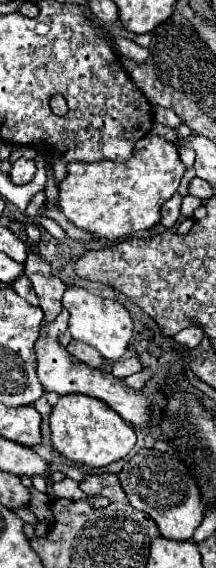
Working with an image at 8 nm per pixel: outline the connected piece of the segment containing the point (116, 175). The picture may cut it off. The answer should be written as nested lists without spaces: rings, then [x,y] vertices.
[[[148,134],[136,142],[134,156],[128,158],[128,162],[112,162],[112,160],[84,162],[84,164],[70,162],[66,178],[58,184],[58,206],[74,226],[78,226],[102,240],[118,240],[132,232],[152,228],[154,224],[160,222],[160,208],[178,190],[184,172],[186,172],[186,168],[180,162],[176,146],[172,142],[168,142],[166,138]]]

